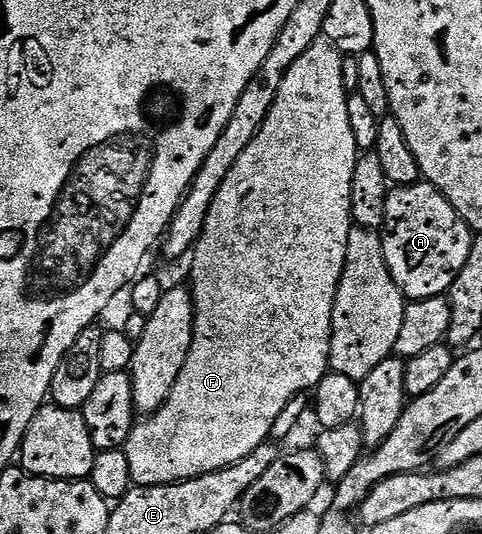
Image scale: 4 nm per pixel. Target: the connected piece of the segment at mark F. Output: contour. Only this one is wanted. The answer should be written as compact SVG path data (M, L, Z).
M320 40L307 49L305 56L301 56L301 60L297 60L297 64L289 68L289 72L285 72L285 80L281 80L281 92L277 92L277 100L273 100L273 108L269 108L269 116L265 116L261 132L257 132L249 148L245 148L245 152L237 156L237 164L229 168L221 188L217 188L217 196L213 196L209 204L203 230L189 254L189 259L191 258L189 289L195 302L195 339L189 348L185 368L181 368L181 376L177 376L177 384L173 384L173 392L169 392L163 407L146 420L131 427L125 449L131 480L135 486L165 486L172 482L199 478L202 474L212 474L227 466L236 466L243 458L249 456L249 452L253 452L271 438L273 422L284 411L286 404L298 394L314 391L319 381L329 373L333 304L341 272L345 268L345 248L349 244L349 232L353 228L351 220L353 168L361 153L353 136L353 128L349 128L347 107L349 92L341 80L343 59L344 55L330 42Z

